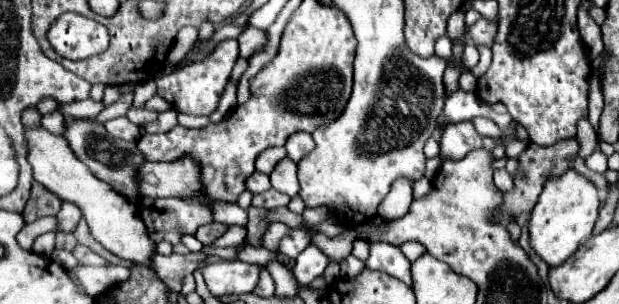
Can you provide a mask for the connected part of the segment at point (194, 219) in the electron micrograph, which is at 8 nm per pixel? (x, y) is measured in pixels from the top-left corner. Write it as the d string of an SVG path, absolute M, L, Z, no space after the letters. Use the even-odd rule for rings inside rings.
M160 198L156 199L152 207L157 212L156 217L152 217L151 226L147 228L152 241L168 241L172 245L180 243L180 237L184 233L194 235L194 231L200 225L206 225L212 221L210 207L196 203L196 201L180 201L180 199ZM170 207L168 213L164 213Z

